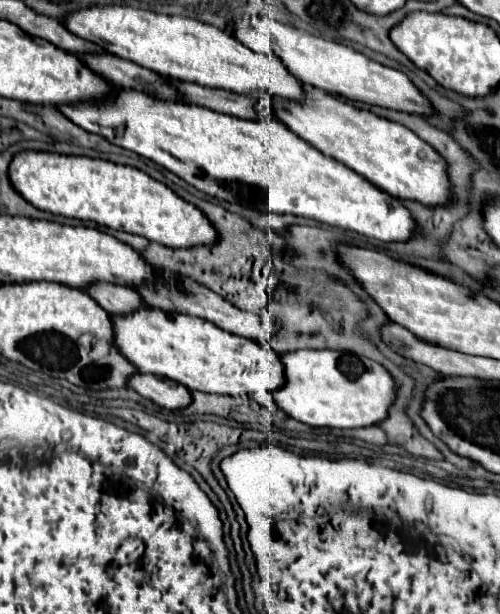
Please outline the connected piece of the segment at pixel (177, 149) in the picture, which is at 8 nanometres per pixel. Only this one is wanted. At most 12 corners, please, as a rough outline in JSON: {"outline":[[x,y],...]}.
{"outline":[[120,90],[80,128],[218,200],[408,242],[398,198],[278,120]]}

